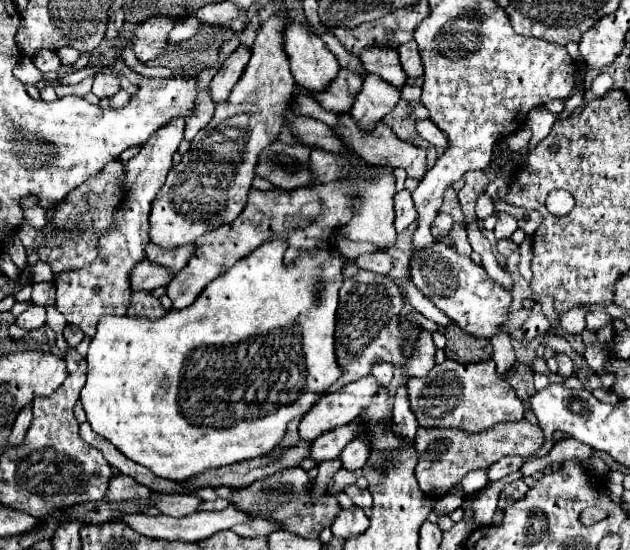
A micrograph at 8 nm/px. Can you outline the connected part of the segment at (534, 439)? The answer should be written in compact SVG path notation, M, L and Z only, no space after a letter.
M527 419L497 423L495 427L481 433L467 433L461 429L437 429L437 427L419 427L415 435L415 451L419 455L419 463L415 467L415 477L421 491L429 497L445 495L461 479L473 469L489 469L505 455L535 455L543 447L543 431L541 427L531 425Z

